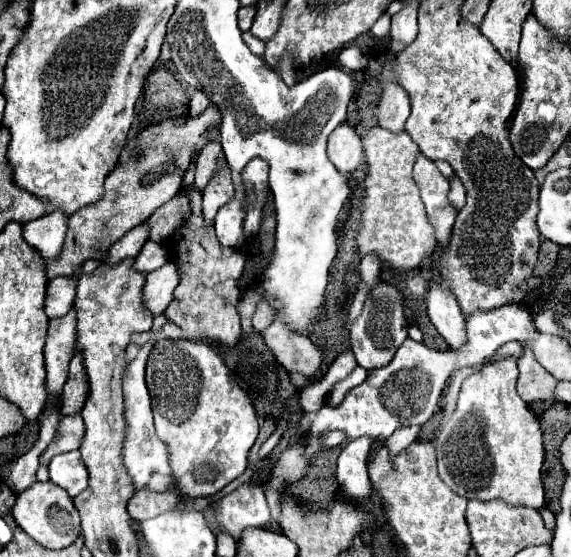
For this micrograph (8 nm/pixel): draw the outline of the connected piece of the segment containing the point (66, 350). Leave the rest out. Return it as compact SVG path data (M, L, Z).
M74 312L62 318L52 318L48 324L44 358L46 358L46 390L58 396L68 378L68 366L74 356Z

